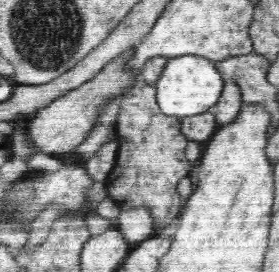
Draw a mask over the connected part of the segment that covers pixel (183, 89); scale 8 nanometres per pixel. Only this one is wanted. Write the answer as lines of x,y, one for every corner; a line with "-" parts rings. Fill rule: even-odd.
185,55
168,59
161,77
154,83
156,100
164,115
185,118
204,113
218,102
222,94
224,79
215,62
197,55

